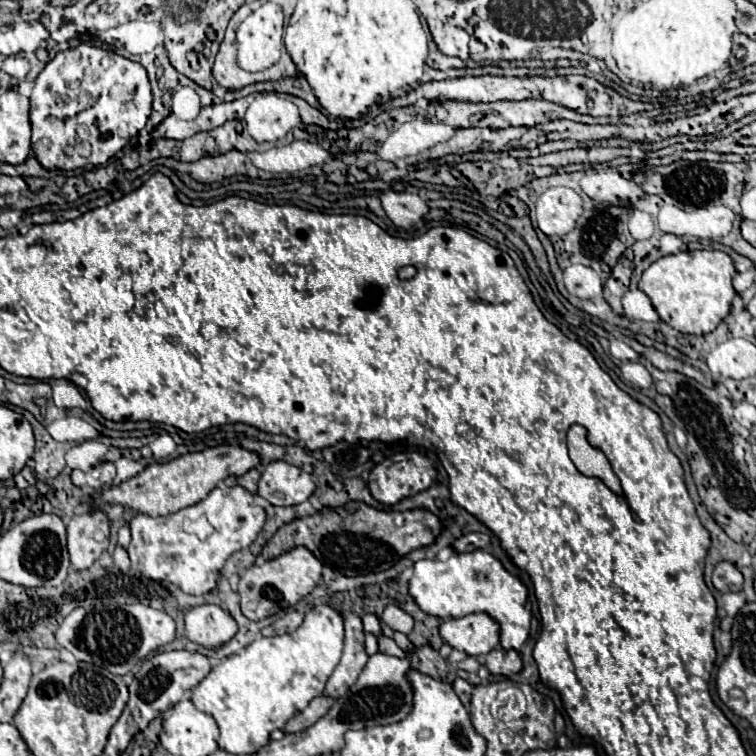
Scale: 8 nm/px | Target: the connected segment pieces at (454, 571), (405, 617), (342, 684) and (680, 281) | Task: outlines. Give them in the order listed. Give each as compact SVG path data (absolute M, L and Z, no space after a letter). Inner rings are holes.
M485 550L467 554L455 554L447 562L441 560L419 560L415 562L415 574L409 580L409 594L417 606L439 618L461 618L473 612L485 612L501 624L501 646L505 650L519 650L531 630L531 612L525 608L529 590L511 574L499 558Z
M389 604L385 606L385 612L381 614L381 620L391 628L391 630L399 630L403 634L409 634L413 630L413 624L415 620L405 612L401 610L397 604Z
M343 612L343 618L345 618L345 650L343 650L341 662L337 664L323 692L325 696L331 696L331 698L343 696L349 690L349 686L355 684L355 680L359 678L361 670L369 660L365 652L361 618L353 612Z
M693 250L663 256L653 262L639 282L639 288L649 296L653 308L663 322L683 334L709 334L729 314L735 298L731 284L735 274L733 260L719 250Z

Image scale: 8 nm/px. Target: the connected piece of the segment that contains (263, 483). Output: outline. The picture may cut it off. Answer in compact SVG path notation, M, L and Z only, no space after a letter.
M271 462L259 478L259 496L273 506L295 506L305 502L315 490L307 472L289 462Z

